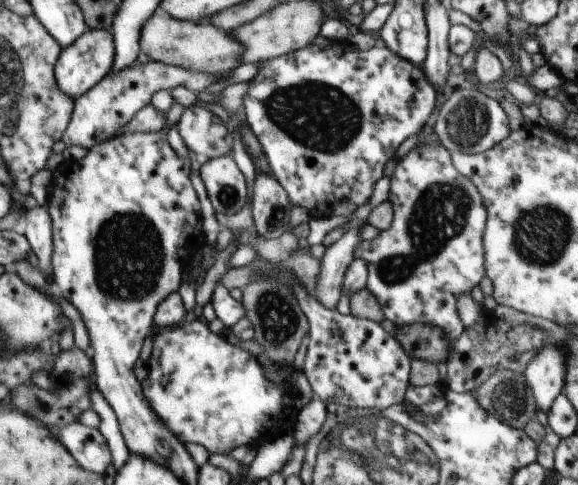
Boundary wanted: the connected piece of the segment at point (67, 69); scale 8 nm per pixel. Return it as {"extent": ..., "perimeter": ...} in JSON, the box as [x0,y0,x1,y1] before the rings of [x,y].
{"extent":[56,29,116,100],"perimeter":[[[88,29],[70,47],[65,47],[56,64],[56,77],[59,86],[75,100],[87,95],[107,75],[114,70],[116,63],[116,40],[107,29]]]}

